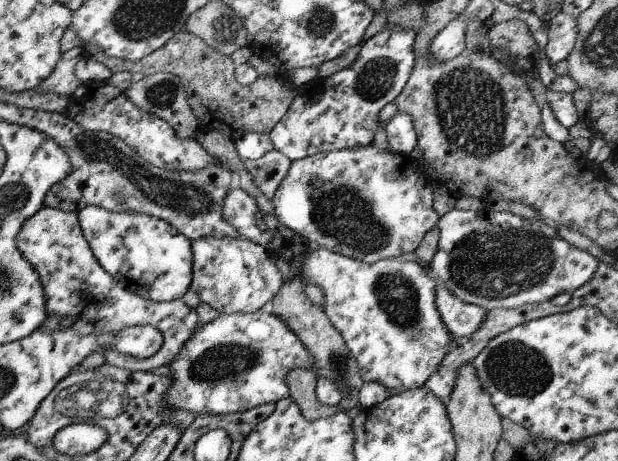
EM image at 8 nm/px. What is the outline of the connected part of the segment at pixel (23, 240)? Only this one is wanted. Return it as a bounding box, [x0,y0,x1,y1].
[16,205,200,372]

